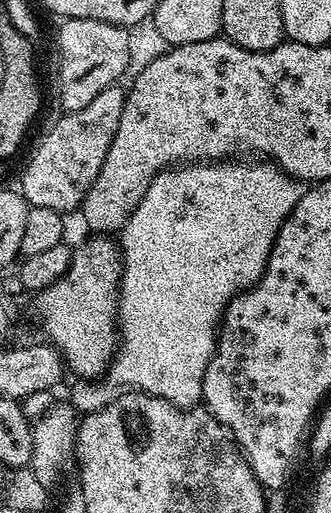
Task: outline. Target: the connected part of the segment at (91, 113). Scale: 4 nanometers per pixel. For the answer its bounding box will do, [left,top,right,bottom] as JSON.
[18,85,125,212]

